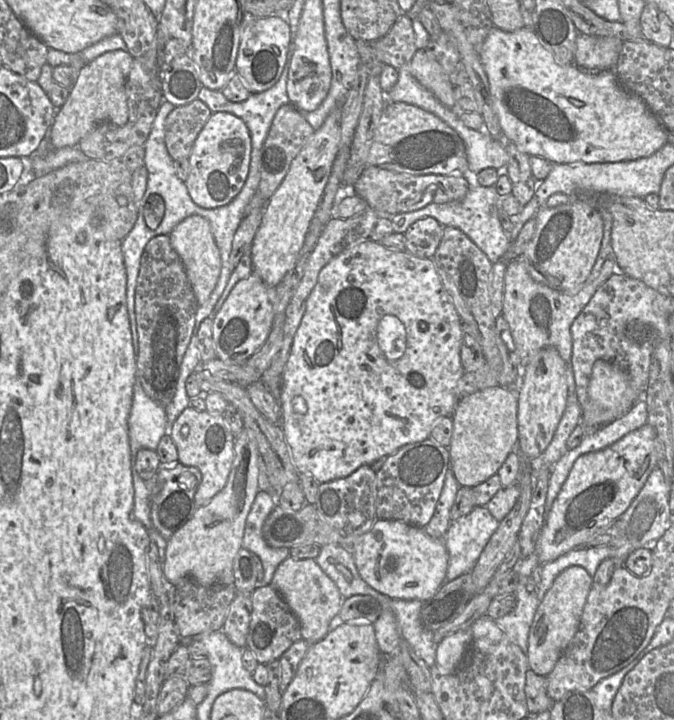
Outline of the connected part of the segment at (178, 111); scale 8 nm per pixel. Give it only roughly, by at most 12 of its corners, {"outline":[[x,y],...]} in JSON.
{"outline":[[199,99],[175,106],[165,120],[174,161],[190,157],[212,111]]}

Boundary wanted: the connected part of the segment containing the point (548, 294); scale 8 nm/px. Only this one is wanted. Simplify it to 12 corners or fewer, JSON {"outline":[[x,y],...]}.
{"outline":[[508,264],[501,316],[520,372],[547,347],[571,362],[571,325],[616,271],[567,295]]}

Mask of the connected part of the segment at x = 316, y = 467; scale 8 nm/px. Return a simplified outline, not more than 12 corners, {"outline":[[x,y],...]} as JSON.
{"outline":[[432,258],[320,271],[282,374],[298,472],[345,478],[459,401]]}

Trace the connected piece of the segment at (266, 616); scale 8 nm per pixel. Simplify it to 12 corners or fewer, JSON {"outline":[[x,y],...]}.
{"outline":[[270,584],[251,594],[247,648],[278,660],[302,639],[290,607]]}

